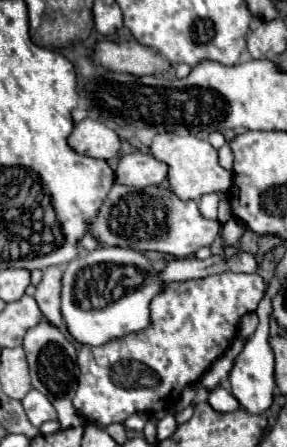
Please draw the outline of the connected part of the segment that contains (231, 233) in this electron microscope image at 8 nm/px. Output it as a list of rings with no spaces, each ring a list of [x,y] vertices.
[[[229,219],[225,225],[223,225],[223,245],[235,245],[241,237],[241,233],[245,231],[243,223],[237,221],[237,219]]]

